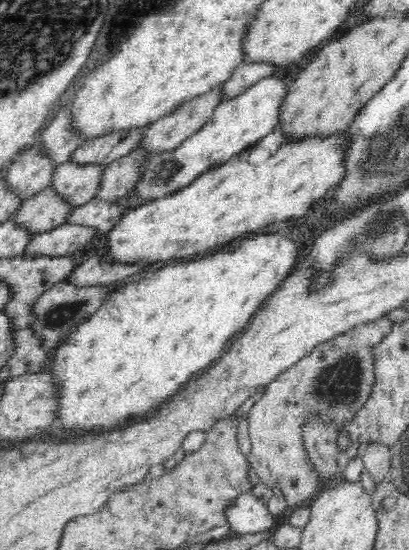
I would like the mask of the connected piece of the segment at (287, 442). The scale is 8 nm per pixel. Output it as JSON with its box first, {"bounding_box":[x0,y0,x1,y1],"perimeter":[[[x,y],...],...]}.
{"bounding_box":[247,315,390,506],"perimeter":[[[385,315],[367,321],[357,323],[355,327],[347,332],[342,332],[338,337],[317,344],[305,357],[295,361],[288,370],[279,373],[272,382],[264,385],[262,397],[247,411],[247,429],[251,441],[251,451],[248,460],[250,469],[259,481],[269,486],[277,486],[289,506],[308,504],[320,491],[322,484],[307,462],[301,438],[299,438],[299,425],[305,413],[316,409],[319,413],[328,413],[336,419],[350,419],[361,405],[365,403],[369,389],[373,385],[373,358],[371,358],[371,347],[381,342],[390,331],[390,319]]]}

